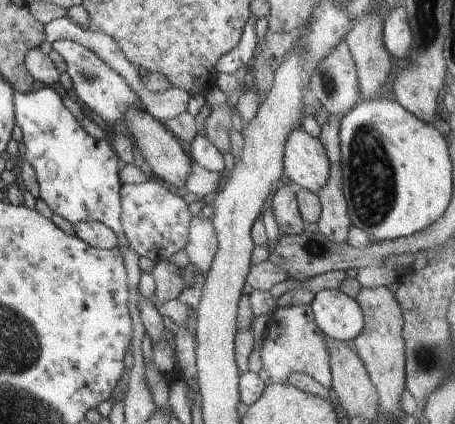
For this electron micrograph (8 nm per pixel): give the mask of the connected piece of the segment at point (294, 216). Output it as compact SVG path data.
M284 185L279 189L274 189L268 205L275 215L277 226L279 226L278 232L281 236L305 232L298 202L289 186Z

